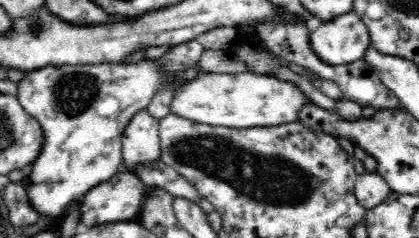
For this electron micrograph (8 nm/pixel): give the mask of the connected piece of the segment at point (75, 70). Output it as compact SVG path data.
M142 60L133 64L121 64L121 63L99 63L99 64L86 64L86 65L71 65L71 66L46 66L40 70L32 70L23 73L23 78L17 83L17 96L22 104L22 107L34 118L38 123L42 132L44 132L44 143L42 143L42 149L40 149L40 155L34 159L32 164L31 174L24 179L24 185L26 188L26 195L28 196L28 202L32 204L32 208L36 208L38 213L44 215L46 218L59 219L63 217L63 214L67 211L69 205L78 201L87 191L90 191L96 185L108 181L117 171L120 164L123 163L122 155L122 133L132 115L136 115L136 111L140 109L147 109L148 103L152 101L154 93L160 91L166 83L166 72L162 70L160 62L158 60Z

